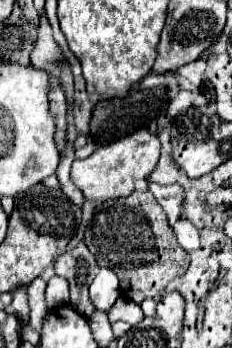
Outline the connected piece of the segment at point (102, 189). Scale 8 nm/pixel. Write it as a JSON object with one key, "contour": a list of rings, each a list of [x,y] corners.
{"contour":[[[141,128],[131,136],[125,136],[109,146],[97,148],[89,158],[83,158],[83,160],[75,158],[71,166],[71,182],[83,192],[87,200],[105,202],[105,200],[123,198],[135,190],[135,184],[139,180],[149,178],[151,170],[159,160],[159,154],[161,154],[159,138],[149,134],[149,130]]]}

